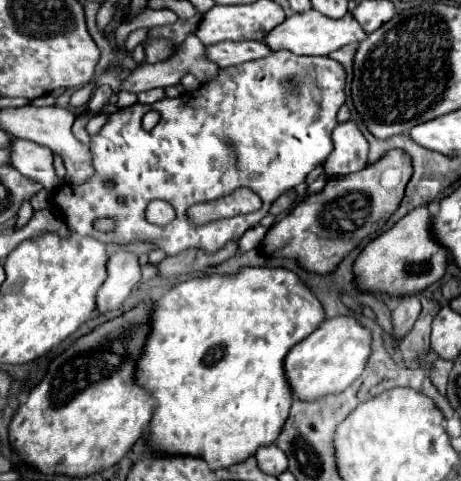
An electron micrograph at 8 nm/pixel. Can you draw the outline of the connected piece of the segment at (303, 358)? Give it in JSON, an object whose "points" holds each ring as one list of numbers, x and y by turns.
{"points":[[334,317,320,323,320,327,296,343,284,359,286,381,300,401,314,401,330,393,342,393,364,371,370,355,370,331,354,317]]}

